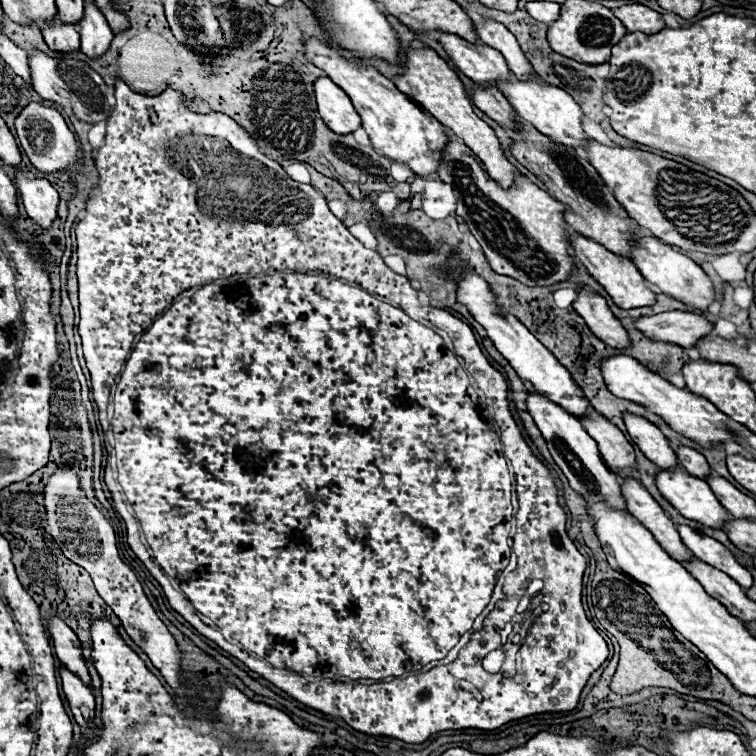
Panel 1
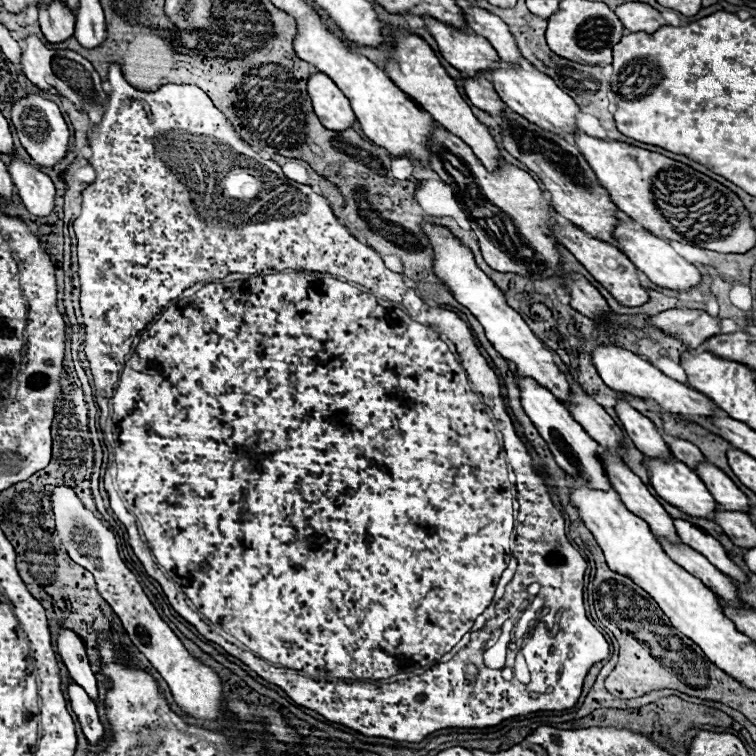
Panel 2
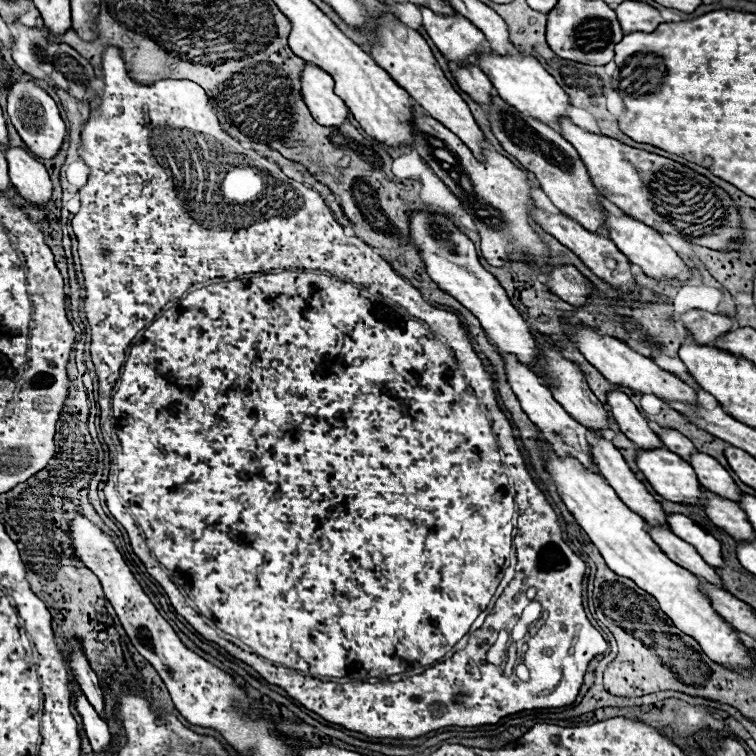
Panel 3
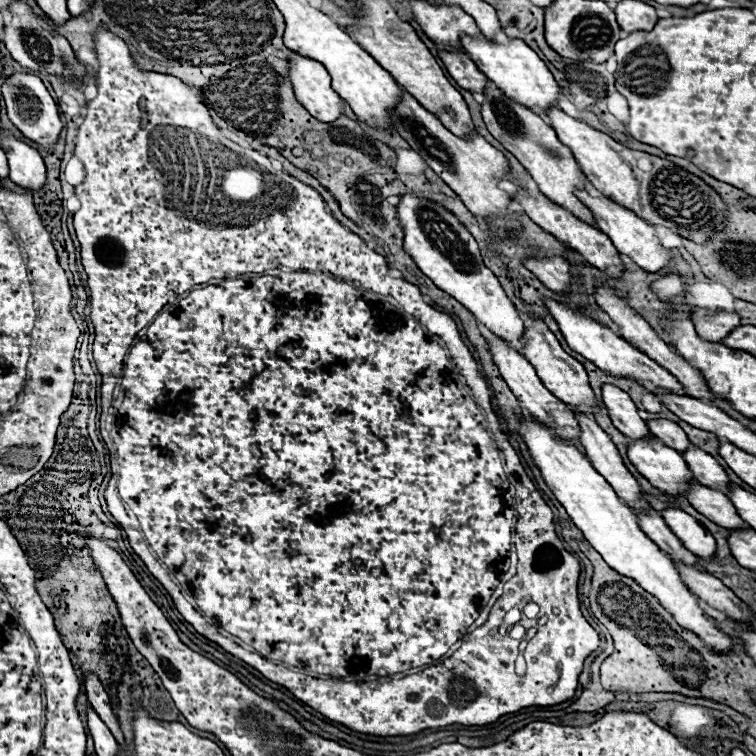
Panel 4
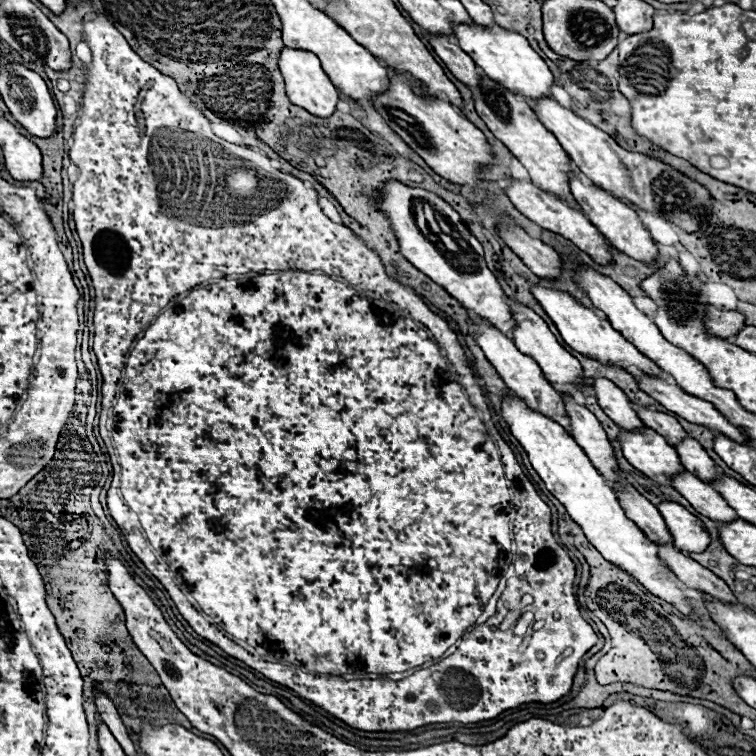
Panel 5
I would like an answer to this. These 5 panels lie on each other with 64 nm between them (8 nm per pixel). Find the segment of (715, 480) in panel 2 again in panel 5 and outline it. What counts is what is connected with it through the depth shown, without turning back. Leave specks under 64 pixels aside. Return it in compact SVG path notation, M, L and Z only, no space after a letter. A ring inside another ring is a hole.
M686 436L684 440L680 440L680 444L674 444L674 448L680 456L682 466L688 472L700 476L700 480L710 482L712 478L718 476L718 470L714 468L712 458L706 454L706 450L700 446L700 442L694 440L692 436Z

